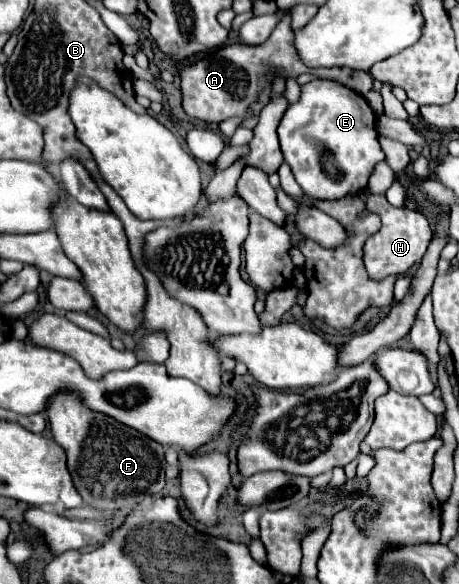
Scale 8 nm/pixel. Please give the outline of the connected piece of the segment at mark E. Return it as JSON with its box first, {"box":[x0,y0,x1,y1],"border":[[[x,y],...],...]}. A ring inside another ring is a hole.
{"box":[279,79,385,201],"border":[[[329,79],[303,85],[301,99],[289,105],[279,123],[279,141],[283,157],[307,197],[333,201],[367,187],[375,163],[385,159],[377,141],[375,123],[377,115],[365,97],[353,89]]]}

